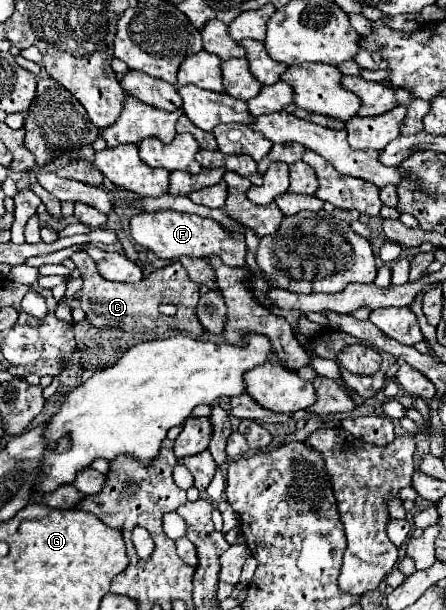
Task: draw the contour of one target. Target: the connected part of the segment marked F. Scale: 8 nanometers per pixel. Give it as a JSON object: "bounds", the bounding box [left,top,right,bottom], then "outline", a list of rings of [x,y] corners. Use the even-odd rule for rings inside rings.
{"bounds":[130,210,246,266],"outline":[[[176,210],[140,212],[130,218],[130,234],[140,246],[144,246],[146,250],[152,250],[158,258],[176,260],[180,256],[204,258],[204,256],[216,254],[228,266],[244,266],[244,256],[246,256],[244,236],[242,234],[230,236],[214,220],[200,218],[196,214],[184,214],[184,212],[176,212]]]}

